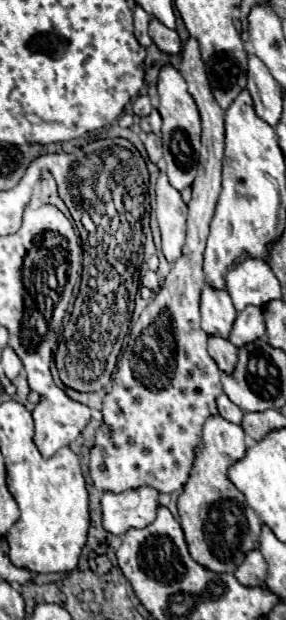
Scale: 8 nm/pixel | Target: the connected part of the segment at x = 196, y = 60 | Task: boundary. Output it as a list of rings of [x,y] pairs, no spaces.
[[[189,38],[187,44],[183,46],[181,56],[183,56],[181,72],[189,84],[189,92],[195,98],[203,122],[203,134],[201,134],[203,146],[201,146],[197,176],[193,180],[193,198],[189,202],[187,244],[183,246],[181,258],[175,262],[173,270],[165,278],[157,296],[141,312],[139,320],[131,326],[127,350],[119,356],[117,370],[113,374],[111,392],[103,398],[103,424],[99,426],[99,432],[95,432],[95,444],[89,452],[89,474],[93,478],[95,488],[115,494],[139,486],[149,486],[165,494],[181,490],[189,478],[195,448],[201,442],[201,428],[209,416],[217,414],[215,398],[223,392],[219,380],[221,372],[215,360],[207,352],[207,334],[199,326],[199,296],[205,284],[203,248],[207,242],[207,228],[211,224],[211,216],[215,214],[215,204],[221,192],[221,166],[223,166],[223,150],[225,150],[223,110],[219,108],[219,104],[215,102],[209,90],[205,64],[199,52],[199,42],[195,38]]]

